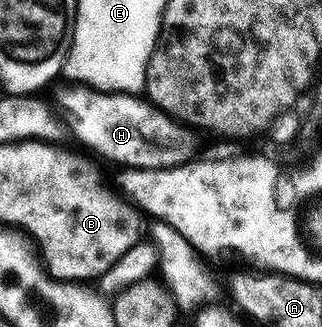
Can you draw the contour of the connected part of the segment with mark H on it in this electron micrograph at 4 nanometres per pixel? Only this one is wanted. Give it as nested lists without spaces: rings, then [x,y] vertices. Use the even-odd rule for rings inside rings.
[[[82,83],[65,84],[67,85],[58,84],[58,89],[53,93],[57,100],[56,108],[68,132],[70,129],[86,145],[86,150],[94,149],[89,151],[98,158],[106,157],[107,160],[114,161],[117,167],[131,169],[173,169],[176,165],[194,160],[197,137],[193,133],[196,132],[144,96],[107,93],[103,89],[94,89]]]

